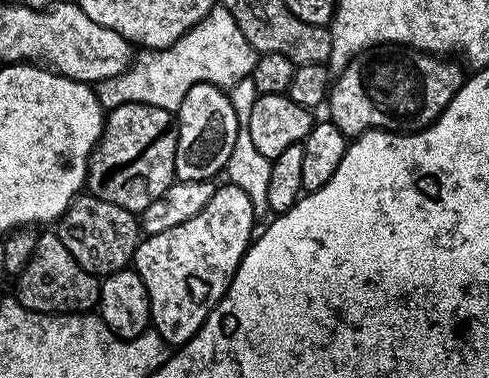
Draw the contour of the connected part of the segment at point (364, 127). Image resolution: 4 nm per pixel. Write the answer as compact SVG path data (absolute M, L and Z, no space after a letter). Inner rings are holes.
M376 46L369 50L364 50L357 54L352 61L333 79L330 93L328 95L328 107L330 106L330 114L328 114L329 121L336 124L336 128L340 128L340 132L344 132L347 136L357 136L365 134L368 130L392 130L395 132L413 132L422 130L426 126L430 126L438 119L444 112L444 108L448 108L448 104L452 100L452 96L456 96L458 89L462 87L464 81L464 73L457 66L457 61L451 60L446 56L439 56L437 54L425 54L422 50L411 50L400 46Z

